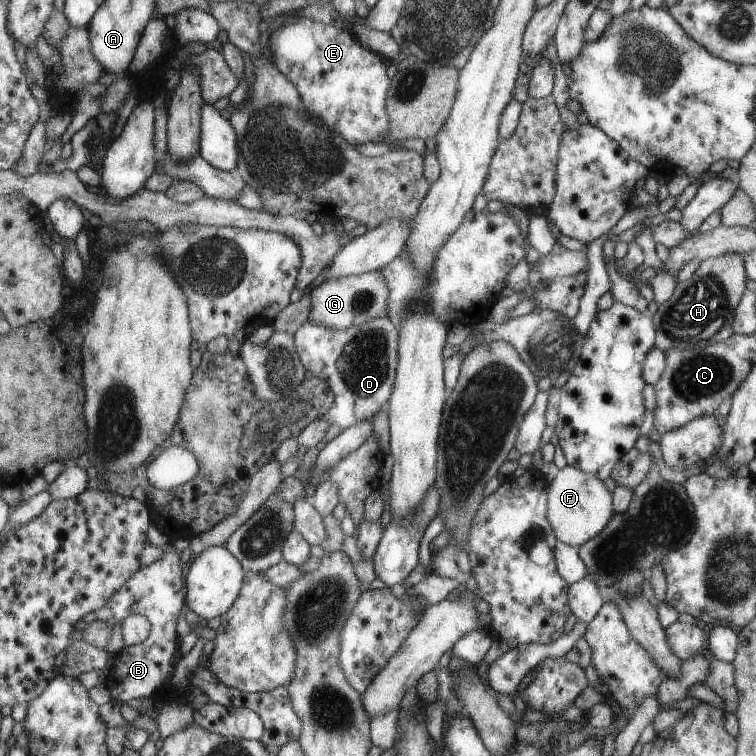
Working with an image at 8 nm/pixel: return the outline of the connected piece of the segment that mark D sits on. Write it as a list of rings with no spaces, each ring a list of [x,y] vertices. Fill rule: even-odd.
[[[388,317],[334,331],[307,319],[293,334],[305,371],[325,381],[333,394],[329,410],[317,419],[347,428],[365,421],[388,405],[399,354],[399,328]]]

